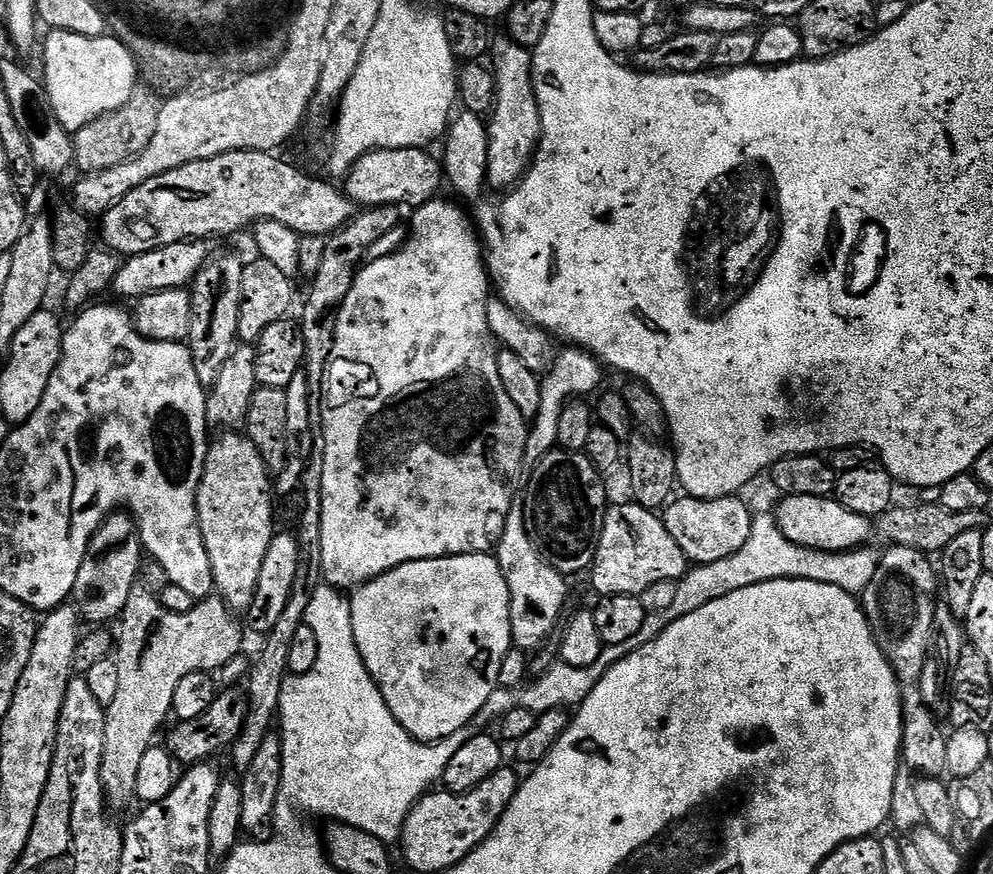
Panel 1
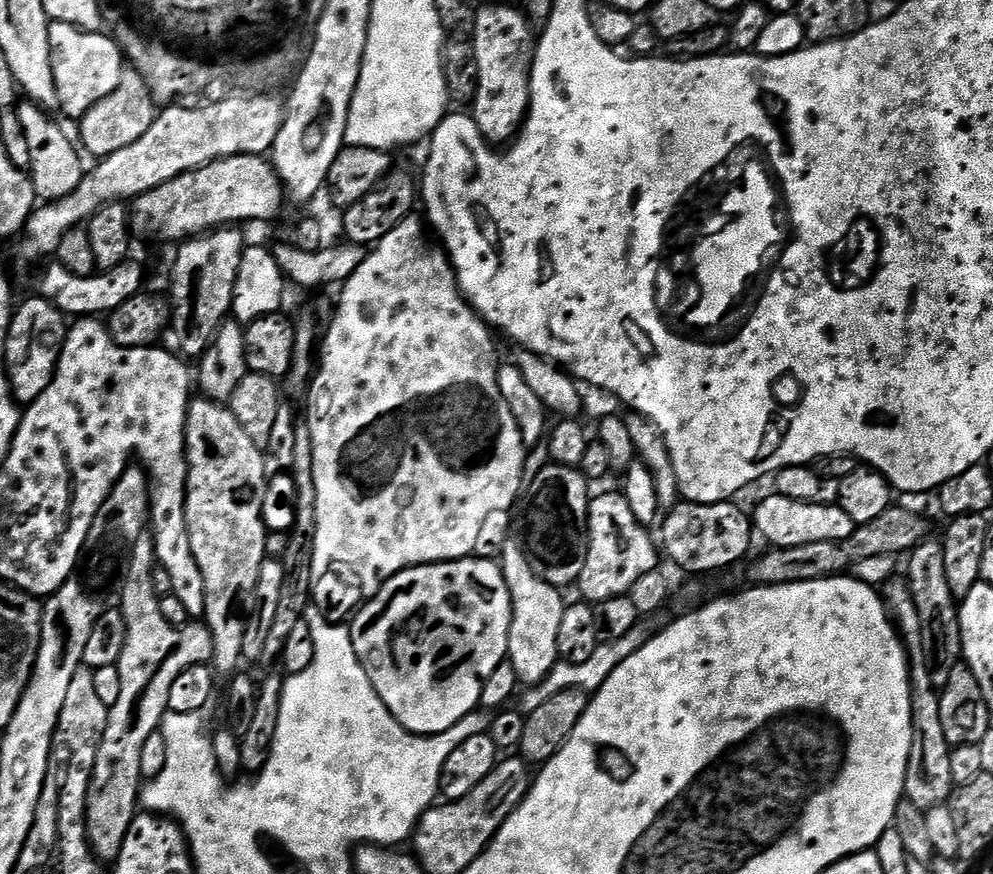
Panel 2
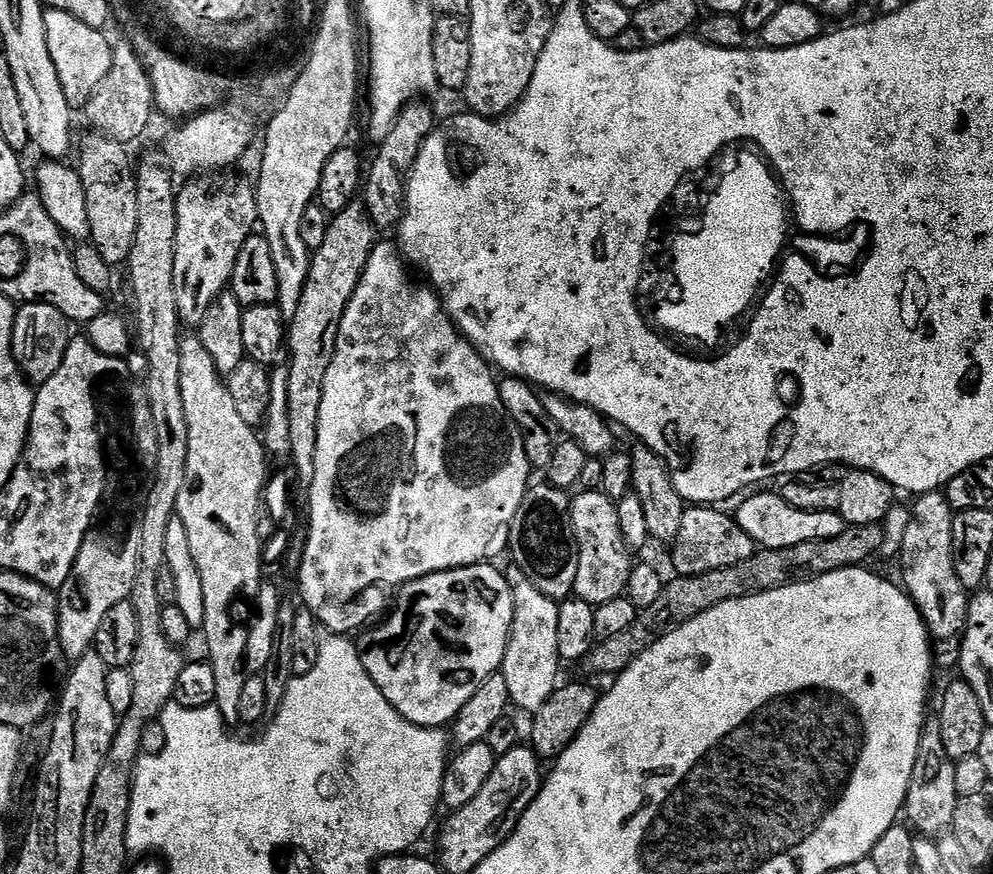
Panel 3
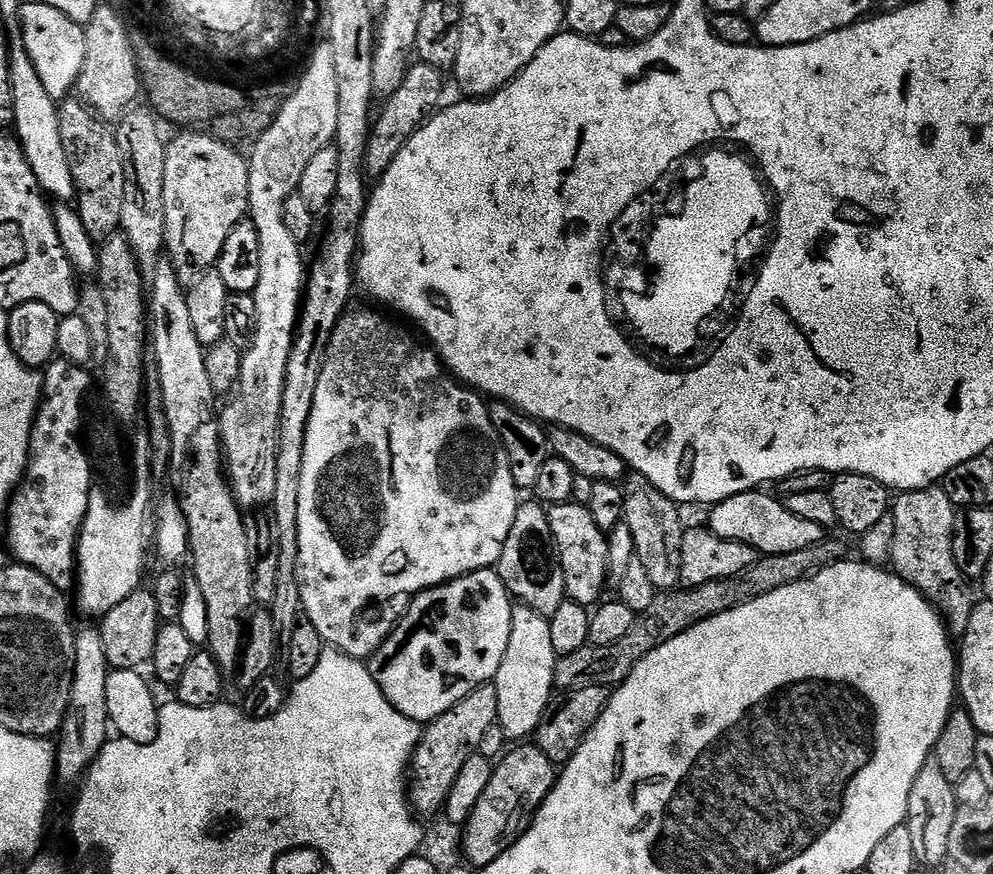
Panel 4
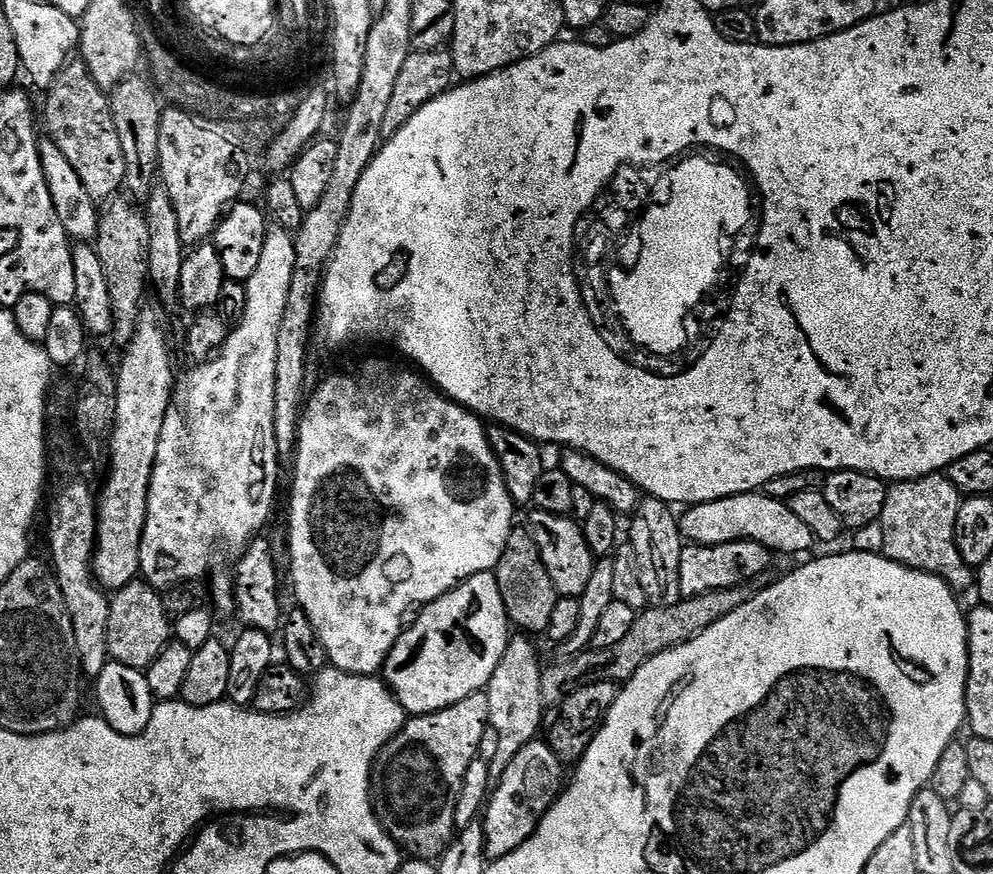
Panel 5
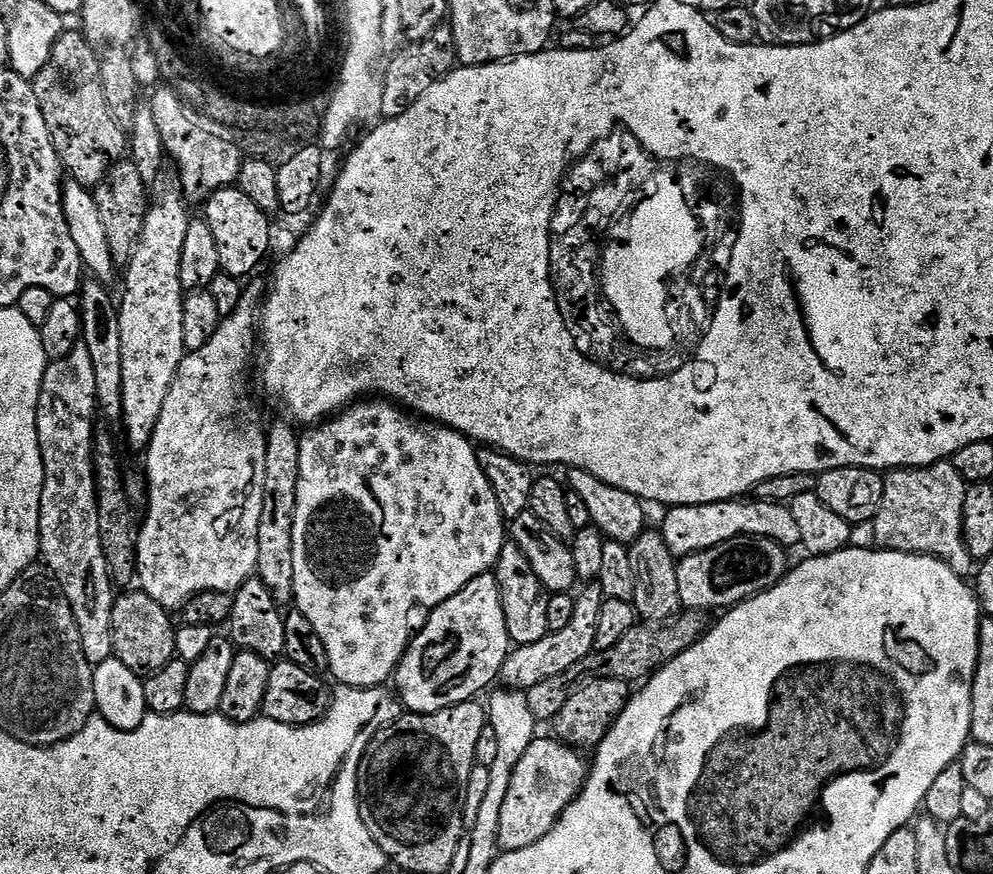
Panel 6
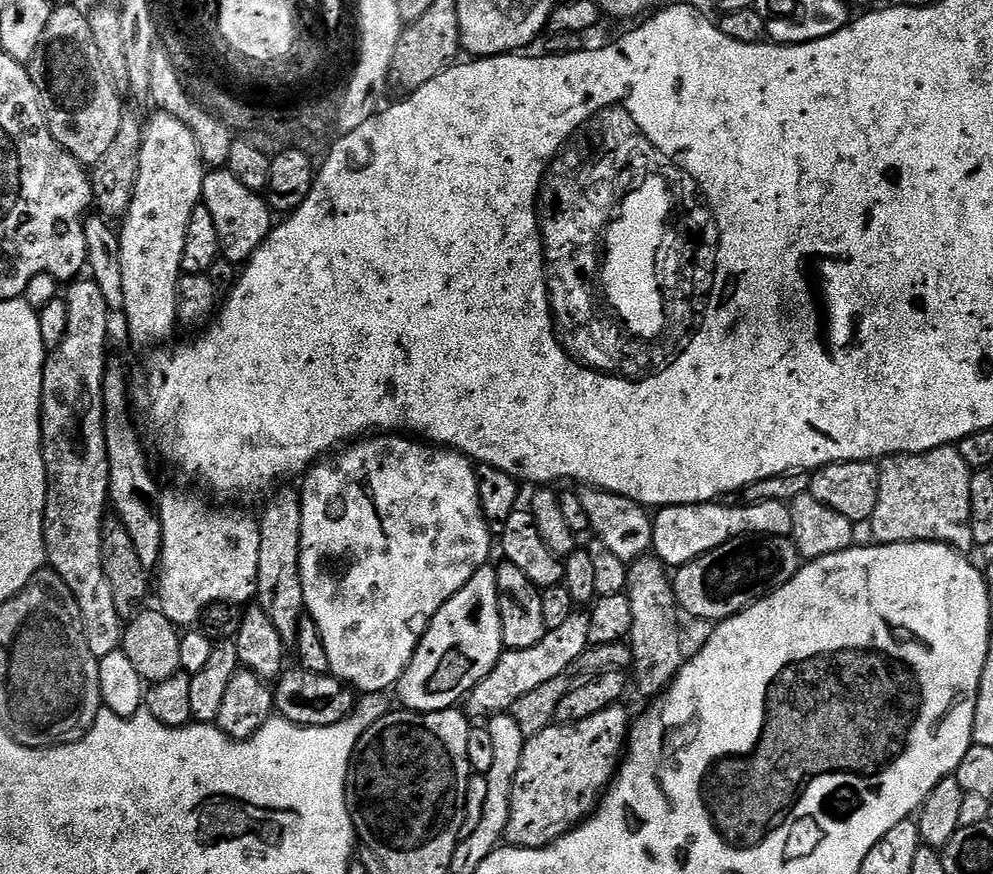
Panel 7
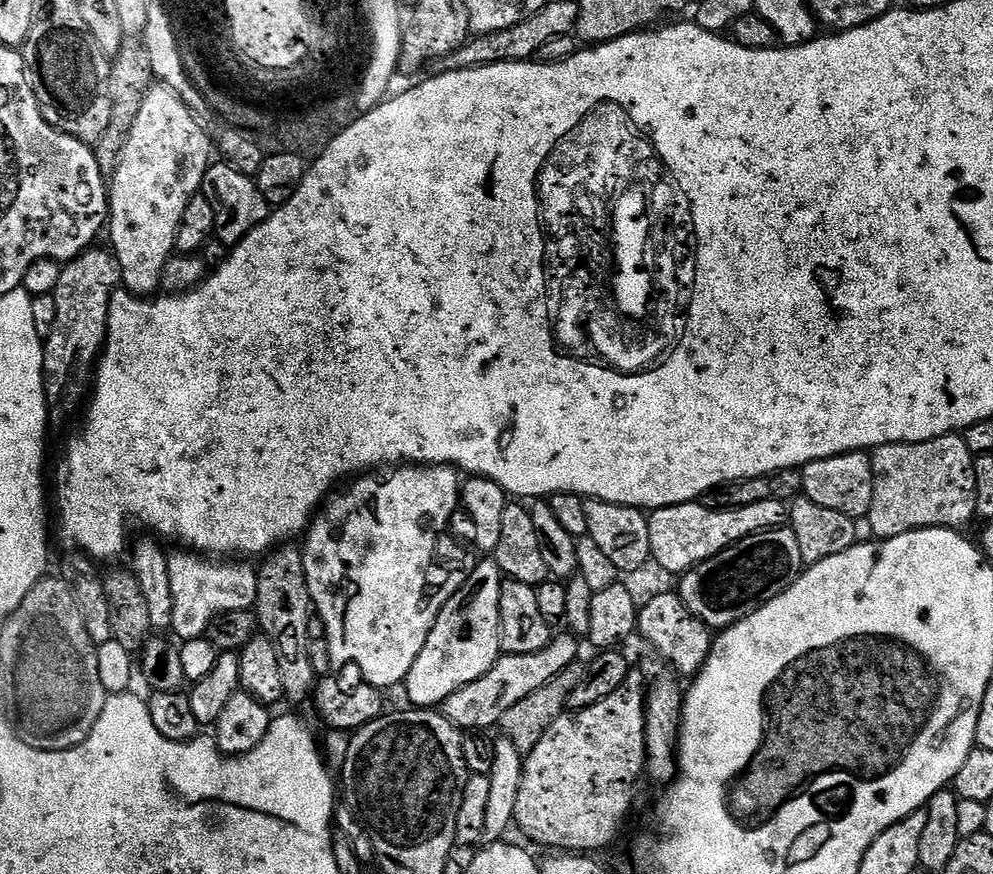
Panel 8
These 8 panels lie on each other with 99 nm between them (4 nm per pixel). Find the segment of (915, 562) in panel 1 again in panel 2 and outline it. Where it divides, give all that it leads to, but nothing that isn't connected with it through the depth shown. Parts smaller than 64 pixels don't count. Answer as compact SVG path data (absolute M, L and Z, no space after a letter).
M893 578L882 586L882 599L888 609L894 627L900 633L908 654L910 675L912 677L912 749L908 759L908 769L904 779L904 796L914 806L927 810L940 805L947 805L954 792L950 774L952 745L946 742L942 731L942 710L940 709L940 692L932 685L932 672L924 661L926 656L926 637L922 631L922 621L918 606L912 600L912 589L907 579Z

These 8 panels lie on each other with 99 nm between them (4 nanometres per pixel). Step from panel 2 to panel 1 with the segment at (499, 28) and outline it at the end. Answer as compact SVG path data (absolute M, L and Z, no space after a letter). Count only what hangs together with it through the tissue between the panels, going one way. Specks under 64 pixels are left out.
M504 38L490 49L490 71L494 77L494 107L487 117L489 140L487 183L508 190L527 173L540 143L540 107L532 85L532 52Z

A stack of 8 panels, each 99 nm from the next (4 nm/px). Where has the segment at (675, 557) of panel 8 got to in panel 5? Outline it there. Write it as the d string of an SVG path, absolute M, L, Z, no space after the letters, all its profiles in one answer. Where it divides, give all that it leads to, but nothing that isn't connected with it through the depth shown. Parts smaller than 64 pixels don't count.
M763 491L743 492L737 496L727 496L721 500L708 500L704 504L693 504L687 509L685 516L679 517L680 535L685 541L693 544L725 544L735 540L753 540L762 546L772 549L773 553L808 552L814 547L810 530L794 515L787 503L765 496Z

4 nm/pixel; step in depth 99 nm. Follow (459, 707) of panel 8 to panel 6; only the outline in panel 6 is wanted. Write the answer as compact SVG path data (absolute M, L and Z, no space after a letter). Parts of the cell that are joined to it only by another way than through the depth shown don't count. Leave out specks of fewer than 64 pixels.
M589 583L585 588L588 589L576 596L574 619L570 622L570 626L566 626L566 630L549 632L546 638L542 638L542 642L522 644L509 651L499 674L499 679L505 680L508 683L505 685L509 689L527 690L538 686L538 682L546 682L546 678L563 676L564 673L571 672L580 665L582 658L596 651L594 637L598 634L598 618L602 615L606 597L599 583Z

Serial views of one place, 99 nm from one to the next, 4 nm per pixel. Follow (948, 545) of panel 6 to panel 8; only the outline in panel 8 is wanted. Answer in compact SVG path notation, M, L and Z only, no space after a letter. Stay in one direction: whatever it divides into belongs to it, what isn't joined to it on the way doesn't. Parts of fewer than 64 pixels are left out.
M963 435L939 436L930 442L887 444L871 453L874 502L866 525L876 540L889 540L923 528L964 530L976 515L974 459Z

